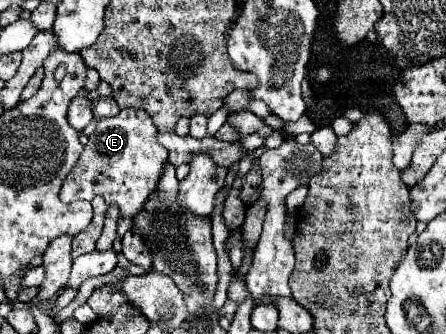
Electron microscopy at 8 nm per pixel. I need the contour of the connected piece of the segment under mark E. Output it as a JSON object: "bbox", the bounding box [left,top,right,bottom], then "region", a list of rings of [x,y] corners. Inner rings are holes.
{"bbox":[60,108,168,218],"region":[[[124,108],[114,118],[98,120],[74,170],[62,184],[60,200],[70,204],[74,200],[90,202],[94,196],[102,196],[106,204],[116,204],[120,208],[122,218],[134,218],[134,212],[142,210],[146,196],[154,192],[154,184],[158,184],[158,176],[162,174],[162,164],[168,162],[168,152],[158,144],[156,134],[158,130],[150,116],[136,108]]]}

